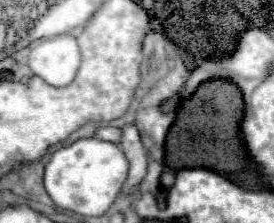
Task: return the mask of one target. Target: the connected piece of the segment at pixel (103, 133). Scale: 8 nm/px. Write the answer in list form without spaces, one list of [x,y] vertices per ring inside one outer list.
[[[99,127],[97,131],[95,131],[95,137],[97,139],[103,139],[103,141],[111,141],[111,143],[115,143],[115,141],[119,141],[119,137],[121,137],[121,129],[115,129],[115,127]]]

